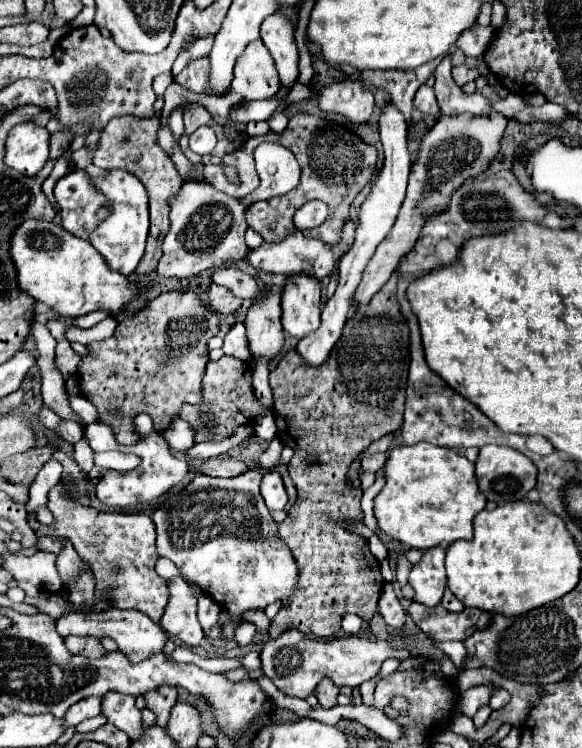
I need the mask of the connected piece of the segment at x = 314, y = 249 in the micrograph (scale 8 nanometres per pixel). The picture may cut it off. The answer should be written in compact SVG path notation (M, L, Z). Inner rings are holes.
M351 217L345 221L341 239L337 243L337 247L329 247L329 243L321 243L321 239L309 239L303 237L301 231L285 237L281 243L263 243L257 249L251 249L249 255L245 257L255 269L263 269L267 273L283 273L283 275L291 275L291 273L311 273L313 277L331 277L335 273L335 267L339 265L339 259L349 251L349 247L353 247L353 239L355 239L355 231L357 231L357 221L353 221Z

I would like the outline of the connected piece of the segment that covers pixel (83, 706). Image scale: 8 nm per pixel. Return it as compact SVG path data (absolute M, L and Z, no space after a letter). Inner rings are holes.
M87 697L87 699L81 699L79 703L75 703L65 713L65 723L67 723L67 727L75 727L89 717L97 717L99 713L101 713L101 699L99 697Z

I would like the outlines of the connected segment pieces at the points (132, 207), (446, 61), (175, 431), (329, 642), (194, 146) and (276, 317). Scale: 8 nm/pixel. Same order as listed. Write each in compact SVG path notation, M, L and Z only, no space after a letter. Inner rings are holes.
M107 169L101 177L91 177L91 183L97 191L105 193L109 199L111 213L107 215L101 225L97 225L89 241L91 245L107 259L107 265L115 271L121 271L123 275L131 275L137 269L139 259L145 251L145 241L149 233L149 205L147 205L147 191L143 183L129 171L123 169Z
M449 55L441 59L437 69L433 71L433 77L435 77L433 89L435 89L437 103L441 107L441 113L445 113L445 115L455 115L455 113L481 115L481 113L491 111L491 99L483 97L481 93L467 95L467 93L463 93L461 87L457 87L457 83L453 83Z
M175 419L169 429L165 431L165 441L171 445L171 449L185 453L187 449L191 449L195 445L195 431L191 429L191 425L183 419Z
M289 629L287 633L281 633L279 637L271 639L263 651L261 651L261 669L263 673L279 687L285 695L307 699L307 695L313 693L317 683L321 679L331 679L337 687L359 687L363 681L373 679L383 661L389 657L397 659L409 659L411 651L407 649L395 649L387 641L379 639L367 639L363 635L351 635L351 637L335 637L335 639L309 639L297 629Z
M199 127L191 137L189 137L189 147L191 151L199 153L199 155L205 155L205 153L212 153L214 147L216 146L215 133L210 131L209 127Z
M269 291L259 303L253 303L245 317L247 341L251 357L263 357L271 361L277 357L285 343L285 333L281 327L281 293Z

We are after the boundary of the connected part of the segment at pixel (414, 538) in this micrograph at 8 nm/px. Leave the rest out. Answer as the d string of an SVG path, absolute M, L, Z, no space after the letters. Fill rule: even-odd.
M417 443L417 445L405 445L391 451L389 461L385 463L385 477L387 483L381 491L381 495L375 497L375 517L379 521L379 527L393 539L405 543L407 547L427 551L435 545L451 545L453 541L473 539L473 517L485 509L485 495L481 493L475 477L475 465L465 459L463 455L445 449L435 447L431 443Z

